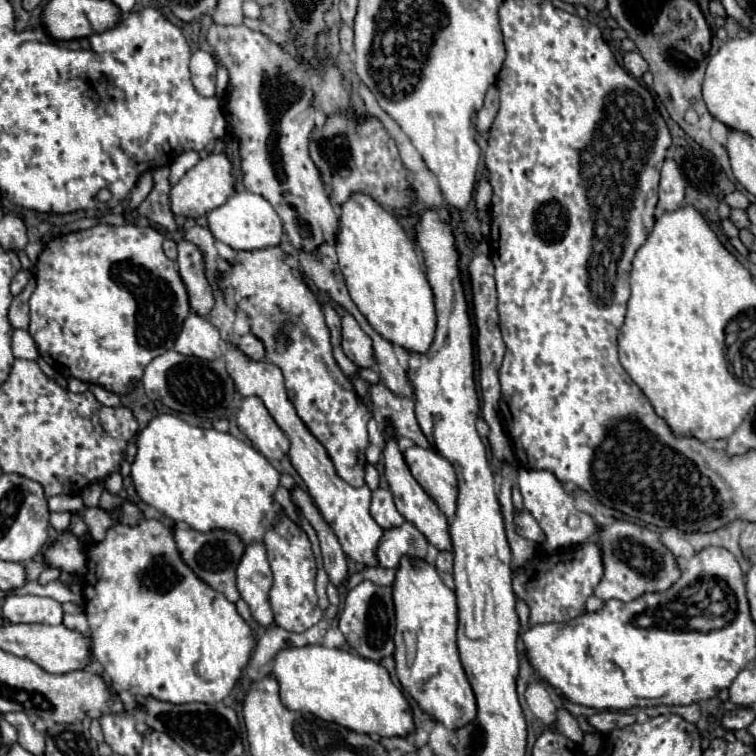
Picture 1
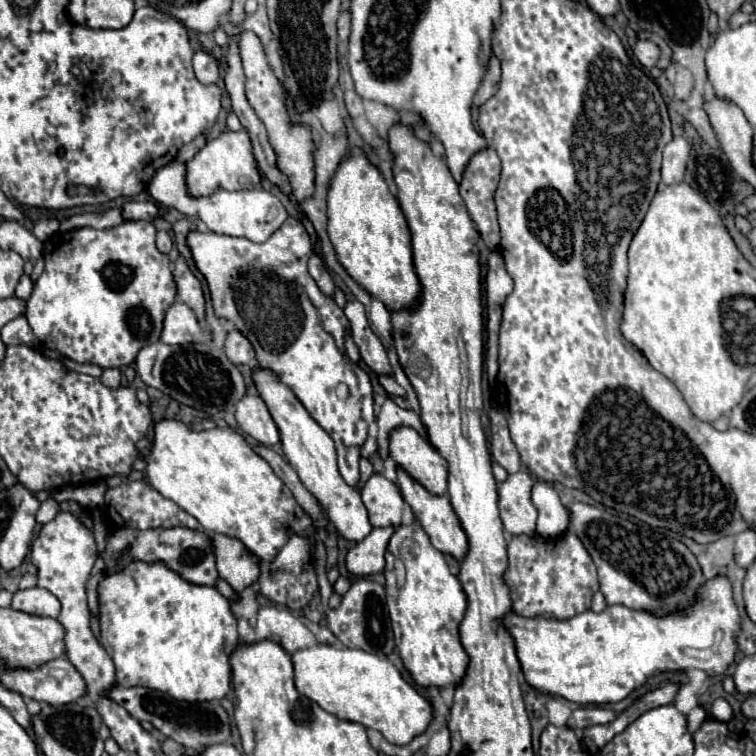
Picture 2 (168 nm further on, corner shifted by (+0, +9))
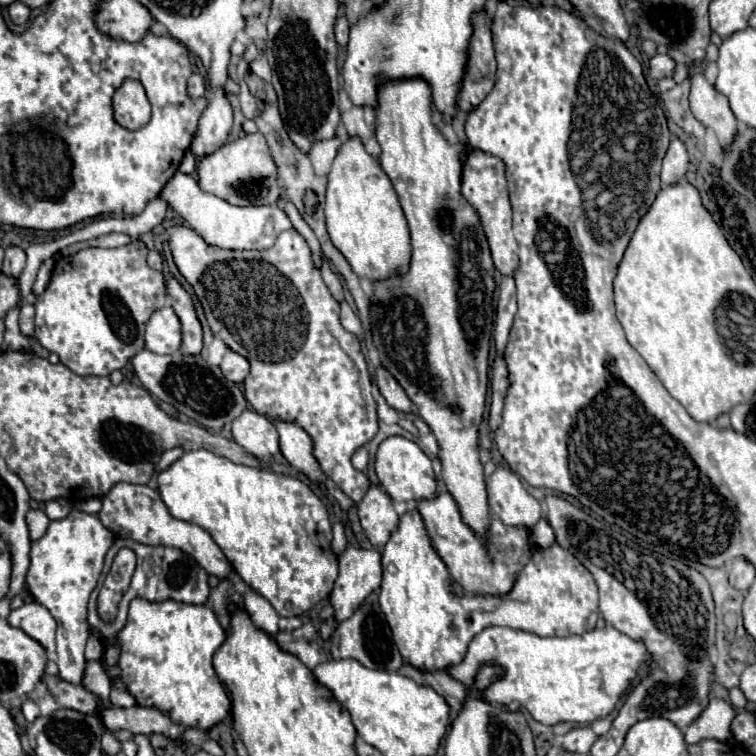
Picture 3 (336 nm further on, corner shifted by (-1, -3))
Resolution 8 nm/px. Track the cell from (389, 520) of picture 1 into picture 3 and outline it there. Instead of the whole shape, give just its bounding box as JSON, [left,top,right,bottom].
[357,486,399,548]

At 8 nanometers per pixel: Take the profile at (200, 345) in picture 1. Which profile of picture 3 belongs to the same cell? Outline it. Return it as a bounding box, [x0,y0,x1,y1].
[145,306,181,354]

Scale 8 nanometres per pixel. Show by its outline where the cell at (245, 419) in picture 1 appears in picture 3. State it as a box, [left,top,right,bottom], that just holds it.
[231,410,279,460]

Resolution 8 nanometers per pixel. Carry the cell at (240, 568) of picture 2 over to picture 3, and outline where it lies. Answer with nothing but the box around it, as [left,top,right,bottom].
[99,484,231,578]

